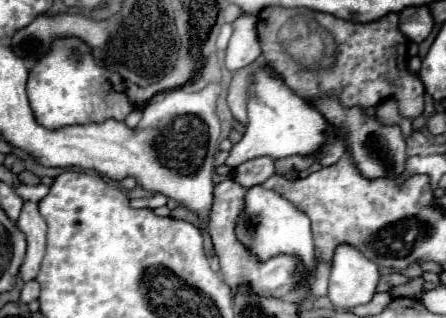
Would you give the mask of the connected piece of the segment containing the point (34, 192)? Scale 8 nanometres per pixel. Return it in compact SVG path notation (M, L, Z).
M22 184L22 186L16 188L16 192L18 192L18 196L20 196L22 200L38 204L38 202L50 192L50 188L44 186L44 184L38 184L38 186L26 186L26 184Z

